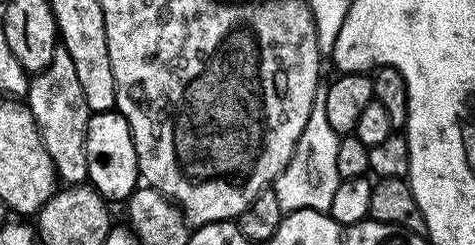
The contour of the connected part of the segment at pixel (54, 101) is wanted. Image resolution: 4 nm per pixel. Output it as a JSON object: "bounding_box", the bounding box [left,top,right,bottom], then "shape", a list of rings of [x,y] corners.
{"bounding_box":[28,49,92,186],"shape":[[[55,49],[50,66],[29,82],[28,108],[38,124],[38,132],[54,164],[55,174],[61,180],[63,177],[67,186],[81,186],[87,180],[86,132],[92,114],[88,99],[84,99],[84,90],[80,88],[80,78],[76,76],[76,65],[66,49]]]}

